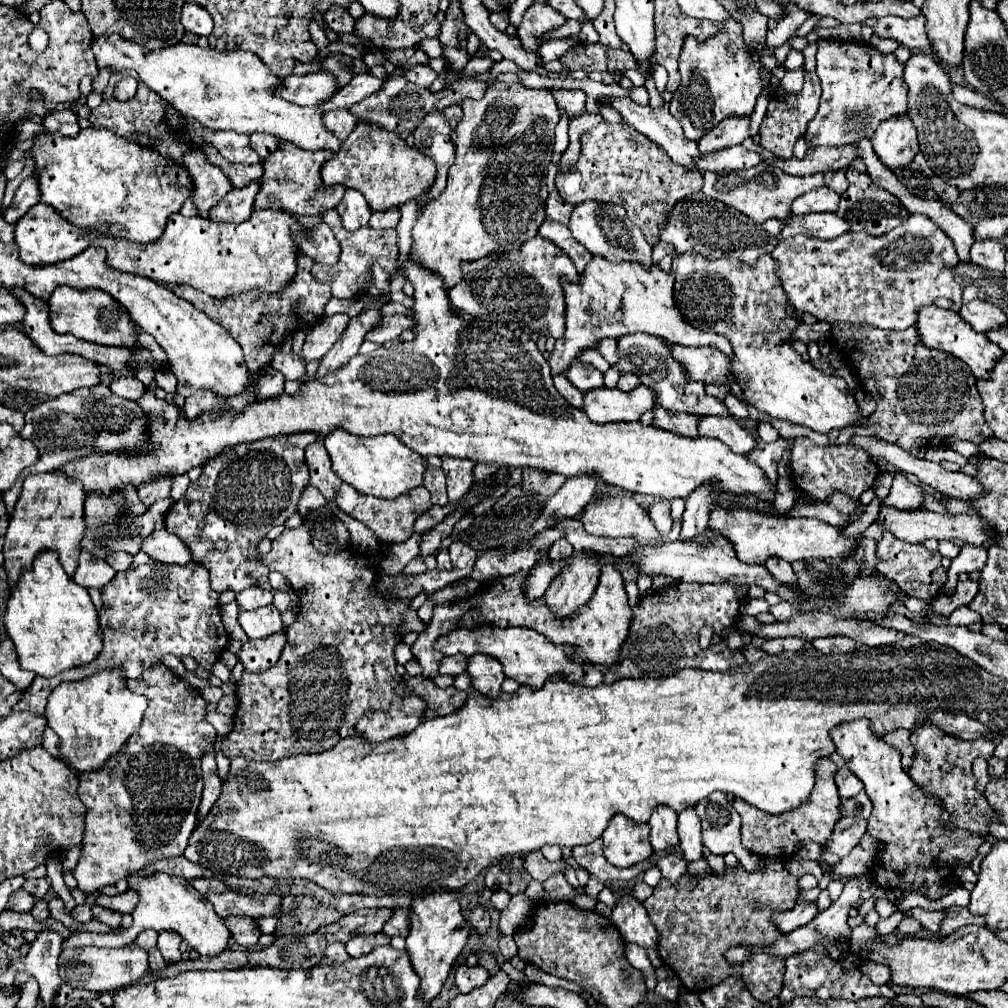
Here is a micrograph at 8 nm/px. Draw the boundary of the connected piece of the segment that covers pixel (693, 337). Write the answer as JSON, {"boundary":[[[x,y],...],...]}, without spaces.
{"boundary":[[[592,256],[580,280],[570,282],[564,278],[562,288],[566,298],[566,332],[560,340],[556,340],[554,352],[550,356],[552,374],[564,374],[578,352],[590,348],[594,342],[602,338],[620,338],[634,332],[646,332],[658,338],[666,338],[672,344],[716,346],[732,356],[732,346],[724,336],[716,332],[700,332],[686,324],[672,298],[672,274],[660,270],[660,266],[656,264],[652,264],[652,268],[648,270],[642,264],[630,260],[610,262],[602,256]]]}

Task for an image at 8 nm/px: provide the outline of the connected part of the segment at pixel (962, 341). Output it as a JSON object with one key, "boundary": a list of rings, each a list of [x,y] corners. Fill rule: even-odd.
{"boundary":[[[924,306],[924,308],[918,310],[916,330],[918,330],[920,344],[924,344],[926,348],[944,350],[944,352],[960,358],[962,362],[966,362],[970,366],[970,370],[976,378],[988,378],[988,374],[994,368],[994,360],[1004,354],[984,334],[968,328],[968,324],[964,324],[964,320],[960,320],[960,316],[956,312],[944,310],[944,308],[938,308],[938,306]]]}

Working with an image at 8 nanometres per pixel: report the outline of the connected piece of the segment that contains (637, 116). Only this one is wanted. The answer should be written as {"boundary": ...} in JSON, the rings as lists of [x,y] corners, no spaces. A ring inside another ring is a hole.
{"boundary":[[[606,98],[608,106],[614,108],[618,114],[622,114],[622,120],[632,124],[638,132],[642,132],[644,136],[648,136],[652,142],[656,142],[658,146],[662,146],[666,150],[666,154],[676,162],[682,164],[684,168],[694,168],[694,158],[700,156],[698,152],[698,144],[688,140],[680,128],[680,122],[670,114],[670,106],[662,104],[660,108],[652,108],[652,106],[638,106],[636,102],[632,102],[630,98]]]}

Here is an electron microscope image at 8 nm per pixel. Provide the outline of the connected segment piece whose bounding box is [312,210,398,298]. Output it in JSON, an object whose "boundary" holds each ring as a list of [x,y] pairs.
{"boundary":[[[326,210],[322,212],[322,220],[330,224],[334,230],[336,240],[340,242],[340,258],[338,264],[326,266],[326,264],[314,264],[312,266],[312,276],[316,276],[318,282],[328,284],[332,288],[332,296],[336,298],[362,298],[372,286],[374,286],[374,276],[372,276],[372,266],[378,264],[390,274],[390,282],[396,276],[396,258],[398,258],[398,234],[396,228],[386,228],[386,230],[374,230],[372,226],[362,226],[356,232],[350,232],[342,226],[340,214],[336,210]]]}

